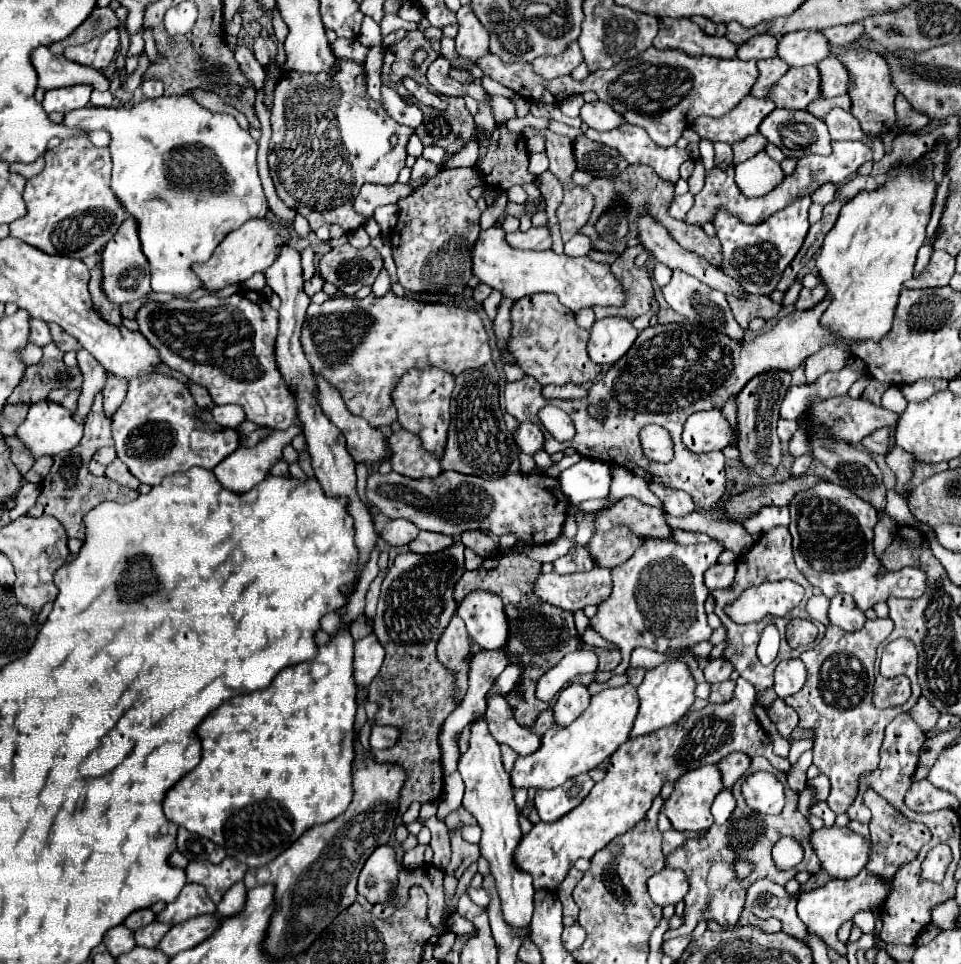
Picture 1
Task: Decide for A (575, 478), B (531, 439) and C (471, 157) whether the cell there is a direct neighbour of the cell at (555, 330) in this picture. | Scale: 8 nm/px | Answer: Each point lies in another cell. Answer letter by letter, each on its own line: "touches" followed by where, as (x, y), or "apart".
A: apart
B: apart
C: apart

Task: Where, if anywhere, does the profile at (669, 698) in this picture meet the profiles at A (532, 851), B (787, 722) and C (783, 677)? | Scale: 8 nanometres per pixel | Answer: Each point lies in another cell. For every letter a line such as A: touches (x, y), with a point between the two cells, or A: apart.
A: touches (659, 728)
B: apart
C: apart

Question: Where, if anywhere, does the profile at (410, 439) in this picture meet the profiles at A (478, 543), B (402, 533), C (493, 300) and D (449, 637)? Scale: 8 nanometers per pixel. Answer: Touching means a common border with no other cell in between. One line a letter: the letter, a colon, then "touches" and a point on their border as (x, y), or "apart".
A: apart
B: apart
C: apart
D: apart

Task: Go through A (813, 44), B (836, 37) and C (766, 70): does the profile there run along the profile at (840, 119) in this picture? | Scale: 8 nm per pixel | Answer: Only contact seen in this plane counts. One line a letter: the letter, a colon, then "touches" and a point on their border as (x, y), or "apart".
A: apart
B: apart
C: apart

